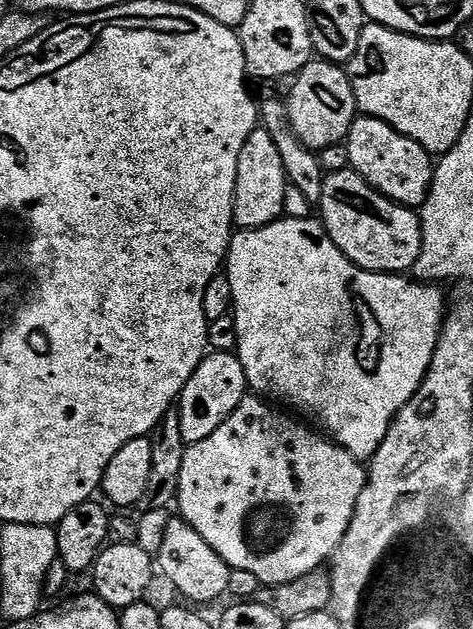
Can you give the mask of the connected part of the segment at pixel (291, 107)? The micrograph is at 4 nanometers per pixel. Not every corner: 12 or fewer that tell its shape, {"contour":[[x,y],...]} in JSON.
{"contour":[[311,59],[285,98],[307,149],[346,140],[358,113],[341,64]]}

